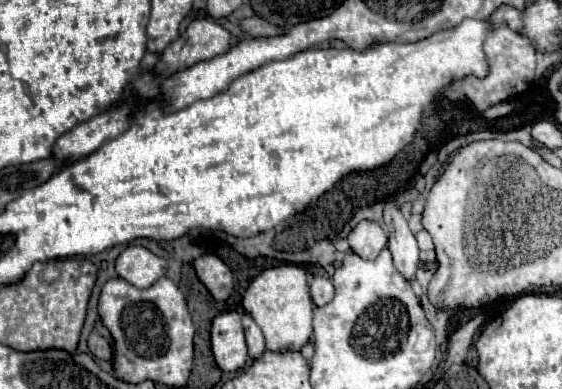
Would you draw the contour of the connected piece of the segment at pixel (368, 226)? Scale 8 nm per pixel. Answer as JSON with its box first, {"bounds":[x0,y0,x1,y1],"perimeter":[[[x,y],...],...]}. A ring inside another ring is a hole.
{"bounds":[348,220,388,260],"perimeter":[[[372,220],[358,222],[356,228],[352,228],[352,232],[348,234],[348,244],[352,252],[356,252],[360,258],[366,260],[376,258],[386,246],[386,242],[388,242],[386,232]]]}

